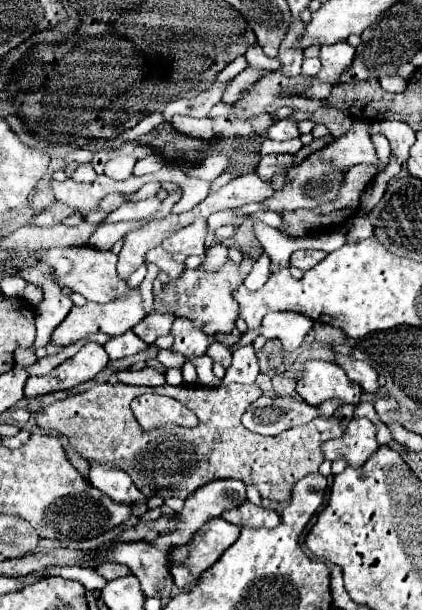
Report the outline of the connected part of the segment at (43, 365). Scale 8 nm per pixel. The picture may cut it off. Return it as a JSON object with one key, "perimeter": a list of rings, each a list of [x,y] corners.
{"perimeter":[[[77,342],[77,346],[69,346],[69,348],[63,348],[59,354],[53,354],[53,356],[45,356],[45,358],[41,358],[41,360],[37,360],[33,366],[29,366],[27,368],[27,372],[29,372],[29,376],[45,376],[45,374],[49,374],[55,366],[59,366],[59,364],[63,364],[69,356],[75,356],[79,350],[81,350],[81,346],[83,346],[85,342]]]}

